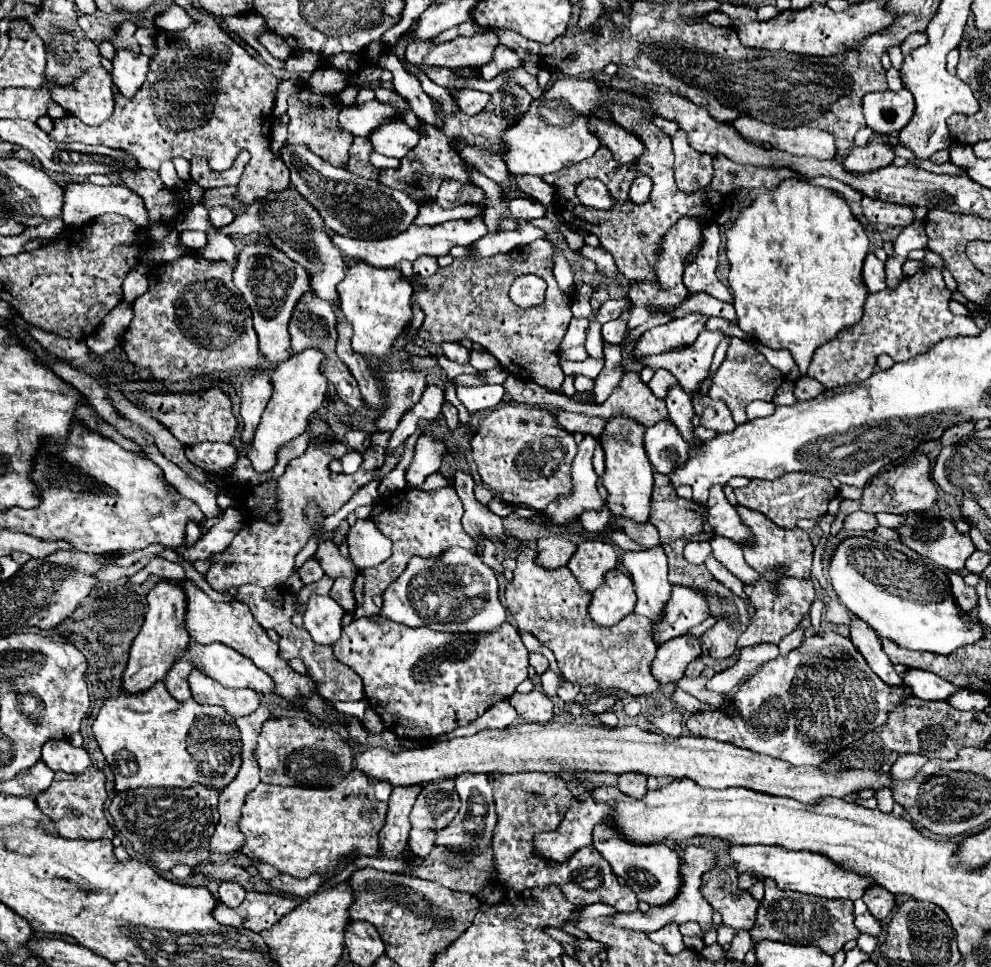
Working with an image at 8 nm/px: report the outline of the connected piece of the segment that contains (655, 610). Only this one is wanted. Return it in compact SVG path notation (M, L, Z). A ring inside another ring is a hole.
M660 546L642 552L626 550L624 568L630 572L638 596L634 614L658 620L672 588L668 584L668 558L664 550Z

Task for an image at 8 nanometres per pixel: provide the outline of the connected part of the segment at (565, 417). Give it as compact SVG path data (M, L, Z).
M558 410L556 416L558 416L558 424L572 434L580 432L580 434L592 434L598 438L602 434L602 428L606 426L604 418L590 418L584 414L572 414L564 410Z

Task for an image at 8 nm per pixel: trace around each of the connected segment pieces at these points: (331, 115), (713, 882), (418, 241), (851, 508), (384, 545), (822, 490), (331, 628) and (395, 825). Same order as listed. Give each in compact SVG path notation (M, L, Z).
M302 88L296 94L292 94L288 98L288 110L286 110L286 114L290 116L286 144L288 146L304 144L304 146L308 146L308 150L312 154L320 156L328 164L344 166L348 162L348 148L352 146L354 136L344 132L338 126L338 118L336 118L338 110L340 110L338 102L334 102L334 98L330 98L330 96L312 96L306 88Z
M714 866L704 874L700 892L704 894L708 904L722 914L722 922L726 926L750 930L756 920L758 902L736 884L738 872L732 866Z
M472 218L472 220L450 220L450 222L442 222L430 228L418 228L412 224L412 228L408 228L408 232L402 232L400 236L392 236L392 238L382 238L382 240L352 240L352 238L344 238L344 236L336 236L336 232L328 232L330 240L336 244L336 248L350 260L360 260L366 262L370 266L376 268L398 268L400 262L408 260L414 262L420 256L444 256L450 252L450 248L454 246L468 246L472 242L476 242L478 238L482 238L484 234L488 234L484 218Z
M918 454L914 456L910 462L898 464L896 468L890 468L888 472L876 474L864 488L862 498L860 500L844 500L840 504L840 514L836 516L836 522L832 524L832 534L836 536L838 530L842 528L842 522L848 514L862 510L868 514L876 514L876 512L892 512L892 514L908 514L912 510L928 510L936 500L936 484L930 476L930 460L926 454Z
M356 520L348 534L348 548L352 562L364 570L382 564L392 554L392 544L382 532L372 524L372 520Z
M794 472L784 474L776 480L752 480L746 488L736 488L734 494L738 498L738 504L762 512L780 528L796 528L796 520L800 518L824 516L828 512L828 502L836 498L838 492L826 478L808 472Z
M312 594L304 612L304 628L316 644L332 646L340 638L344 608L330 596Z
M418 786L412 788L394 788L388 800L386 824L378 834L380 852L384 858L398 858L408 848L408 830L410 830L410 810L420 794Z

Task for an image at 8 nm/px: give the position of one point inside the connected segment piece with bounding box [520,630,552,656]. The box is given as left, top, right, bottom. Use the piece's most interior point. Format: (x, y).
(530, 642)

